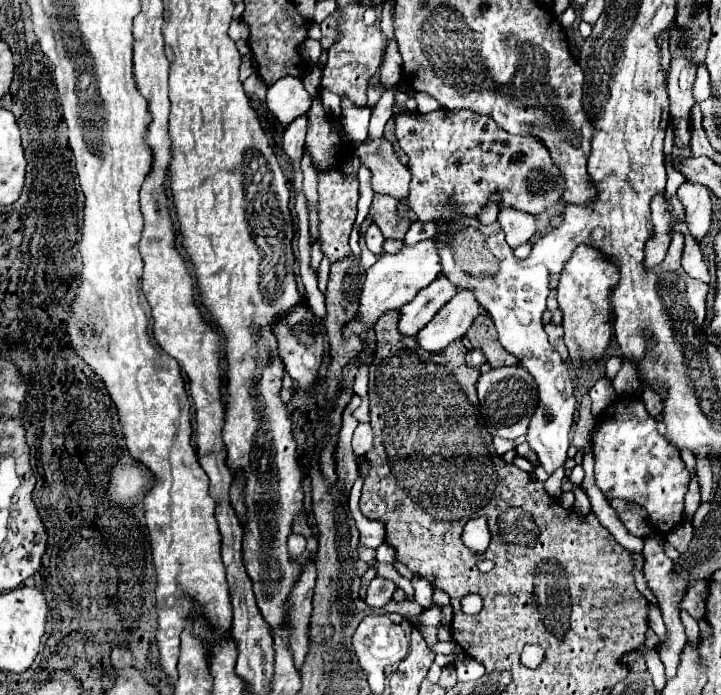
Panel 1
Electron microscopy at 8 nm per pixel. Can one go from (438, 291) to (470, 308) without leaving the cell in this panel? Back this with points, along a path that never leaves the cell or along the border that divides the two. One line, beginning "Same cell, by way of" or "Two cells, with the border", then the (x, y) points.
Two cells, with the border (417, 336), (417, 334), (432, 319), (434, 319), (434, 317), (438, 314), (438, 311), (440, 311), (440, 309), (459, 291), (459, 289)

